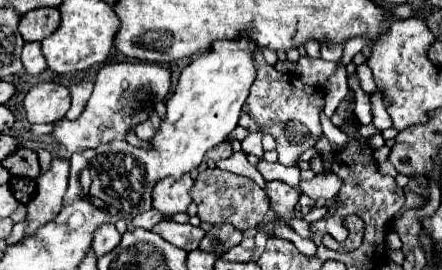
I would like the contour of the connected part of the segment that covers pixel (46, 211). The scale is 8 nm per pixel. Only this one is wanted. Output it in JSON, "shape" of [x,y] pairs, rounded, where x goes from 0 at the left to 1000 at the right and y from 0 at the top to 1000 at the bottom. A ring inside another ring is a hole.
{"shape":[[[122,585],[113,630],[95,637],[86,652],[86,719],[63,756],[63,815],[68,837],[54,874],[77,867],[77,852],[118,807],[140,770],[140,733],[154,696],[154,637],[158,637],[158,593],[149,585]]]}

